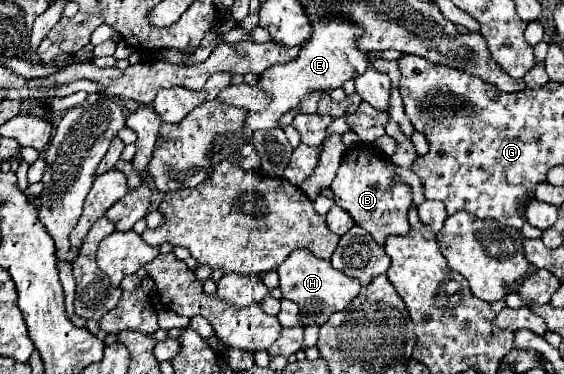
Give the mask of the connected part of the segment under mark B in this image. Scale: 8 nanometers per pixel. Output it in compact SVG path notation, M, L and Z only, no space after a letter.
M358 143L350 147L330 189L334 191L334 203L346 209L356 225L370 233L370 237L380 247L390 235L408 235L408 209L412 203L412 189L400 181L400 177L394 173L394 163L384 157L374 145Z

